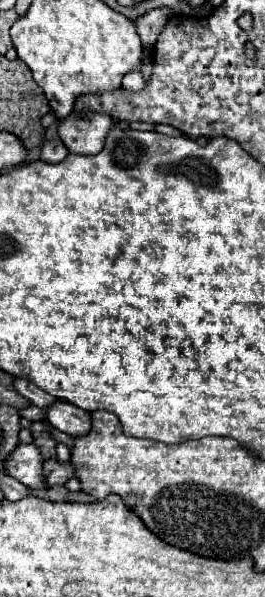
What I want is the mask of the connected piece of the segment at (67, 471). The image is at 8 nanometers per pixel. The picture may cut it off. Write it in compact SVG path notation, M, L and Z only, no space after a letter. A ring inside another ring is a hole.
M55 458L45 460L45 464L43 464L43 480L47 482L47 486L65 484L71 476L73 476L73 466L69 462L59 464Z

